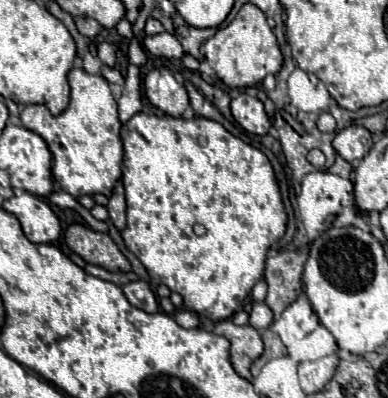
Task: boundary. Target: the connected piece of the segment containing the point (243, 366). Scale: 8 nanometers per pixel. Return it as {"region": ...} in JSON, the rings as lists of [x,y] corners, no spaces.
{"region":[[[222,320],[214,326],[214,334],[220,334],[230,340],[230,356],[232,356],[232,366],[234,370],[252,380],[250,374],[250,364],[262,356],[264,352],[264,342],[258,334],[256,328],[248,326],[236,326],[232,320]]]}

